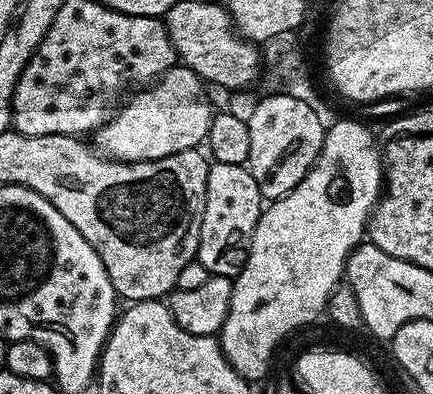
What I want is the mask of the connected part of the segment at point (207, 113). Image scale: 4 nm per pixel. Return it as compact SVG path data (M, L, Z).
M181 65L171 67L145 89L135 90L114 116L93 132L93 146L99 155L119 163L143 163L201 148L216 114L215 108L210 108L205 89L204 81L192 69Z

